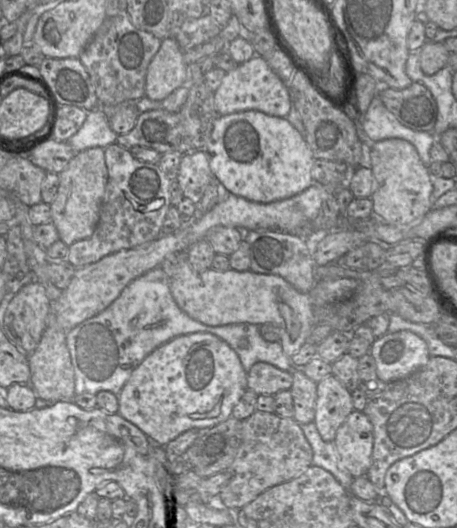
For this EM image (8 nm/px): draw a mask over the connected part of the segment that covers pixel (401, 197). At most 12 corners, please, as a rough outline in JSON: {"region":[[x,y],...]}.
{"region":[[408,141],[370,152],[373,212],[417,224],[431,210],[431,174]]}

